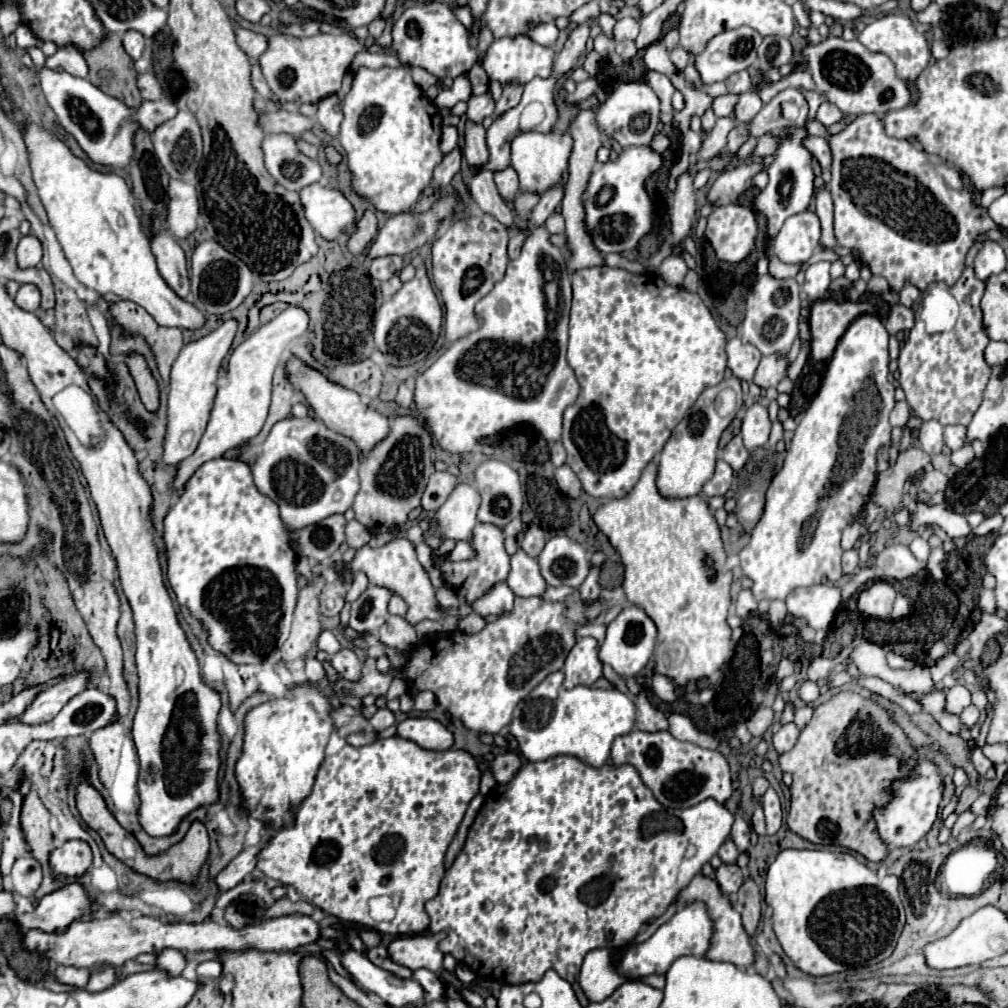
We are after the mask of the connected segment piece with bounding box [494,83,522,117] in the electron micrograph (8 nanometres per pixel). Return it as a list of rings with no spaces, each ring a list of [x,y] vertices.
[[[506,83],[504,91],[502,91],[502,97],[496,103],[494,115],[498,117],[500,113],[504,113],[504,109],[512,109],[512,105],[516,105],[516,101],[520,101],[520,93],[522,93],[520,83]]]

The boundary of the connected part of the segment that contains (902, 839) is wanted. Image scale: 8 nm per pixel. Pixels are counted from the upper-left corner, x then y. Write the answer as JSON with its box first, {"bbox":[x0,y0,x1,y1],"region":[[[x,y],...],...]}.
{"bbox":[874,761,942,847],"region":[[[922,761],[916,769],[916,775],[910,775],[908,779],[902,779],[902,781],[894,781],[890,793],[892,793],[892,801],[886,807],[876,809],[874,813],[878,821],[878,833],[888,845],[898,845],[898,847],[914,845],[932,829],[932,825],[938,819],[938,803],[942,797],[942,777],[930,761]]]}

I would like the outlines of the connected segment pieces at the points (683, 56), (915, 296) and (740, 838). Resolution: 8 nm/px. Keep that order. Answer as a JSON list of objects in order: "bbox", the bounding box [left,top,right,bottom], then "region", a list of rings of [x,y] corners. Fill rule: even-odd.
[{"bbox":[670,47,690,71],"region":[[[676,47],[676,49],[670,53],[670,61],[672,61],[680,71],[688,65],[688,59],[690,59],[690,55],[688,55],[684,49],[680,49],[680,47]]]},{"bbox":[900,283,920,307],"region":[[[906,283],[906,285],[904,285],[904,289],[900,291],[900,303],[902,303],[902,305],[906,305],[906,307],[912,307],[918,299],[920,299],[920,291],[918,291],[914,285]]]},{"bbox":[732,815,750,853],"region":[[[736,815],[736,821],[732,825],[732,841],[742,853],[750,849],[750,825],[740,815]]]}]

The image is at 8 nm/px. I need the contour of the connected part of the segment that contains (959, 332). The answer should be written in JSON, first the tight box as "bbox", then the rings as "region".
{"bbox":[898,267,990,425],"region":[[[968,267],[954,287],[942,285],[942,289],[946,289],[958,301],[958,319],[950,331],[928,333],[924,319],[920,315],[916,317],[916,325],[900,349],[898,381],[906,393],[908,405],[922,421],[936,419],[942,425],[968,425],[982,403],[982,395],[990,379],[990,367],[984,361],[984,349],[990,339],[982,329],[980,317],[984,281],[976,279],[974,269]]]}

